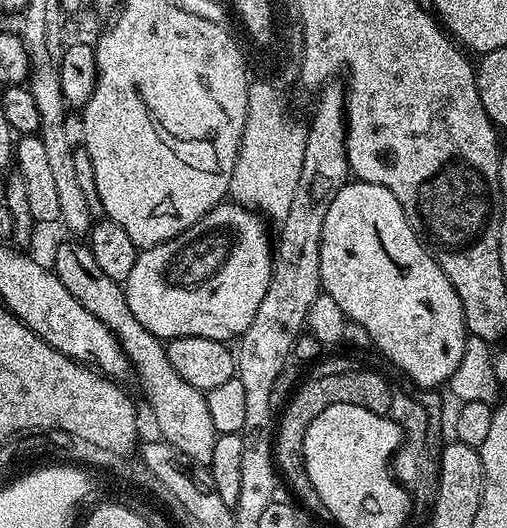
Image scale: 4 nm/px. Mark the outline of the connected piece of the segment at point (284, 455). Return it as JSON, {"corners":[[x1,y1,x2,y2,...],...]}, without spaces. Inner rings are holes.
{"corners":[[359,368,356,372,331,372,328,376,315,376,307,380,291,396,291,401,278,413,275,425,275,466,278,475,285,481,290,495,300,505,304,504,311,512,319,512,323,507,321,498,317,498,317,490,313,490,313,482,309,482,309,474,305,470,303,443,305,430,309,430,309,422,321,414,321,410,329,410,329,406,352,404,365,406,365,410,373,410,373,414,381,414,389,418,389,400,397,400,397,386,390,383,379,372,370,372,367,368]]}

